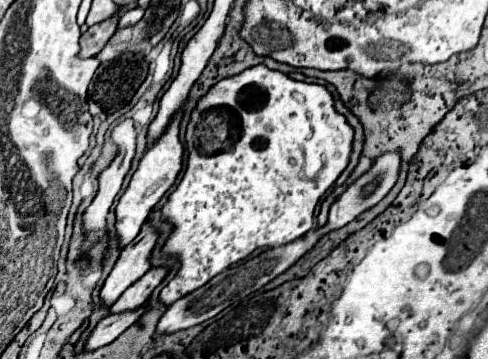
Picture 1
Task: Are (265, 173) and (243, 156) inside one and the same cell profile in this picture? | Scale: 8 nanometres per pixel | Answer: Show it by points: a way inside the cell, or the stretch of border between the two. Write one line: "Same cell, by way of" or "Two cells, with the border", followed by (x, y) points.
Same cell, by way of (255, 175)

